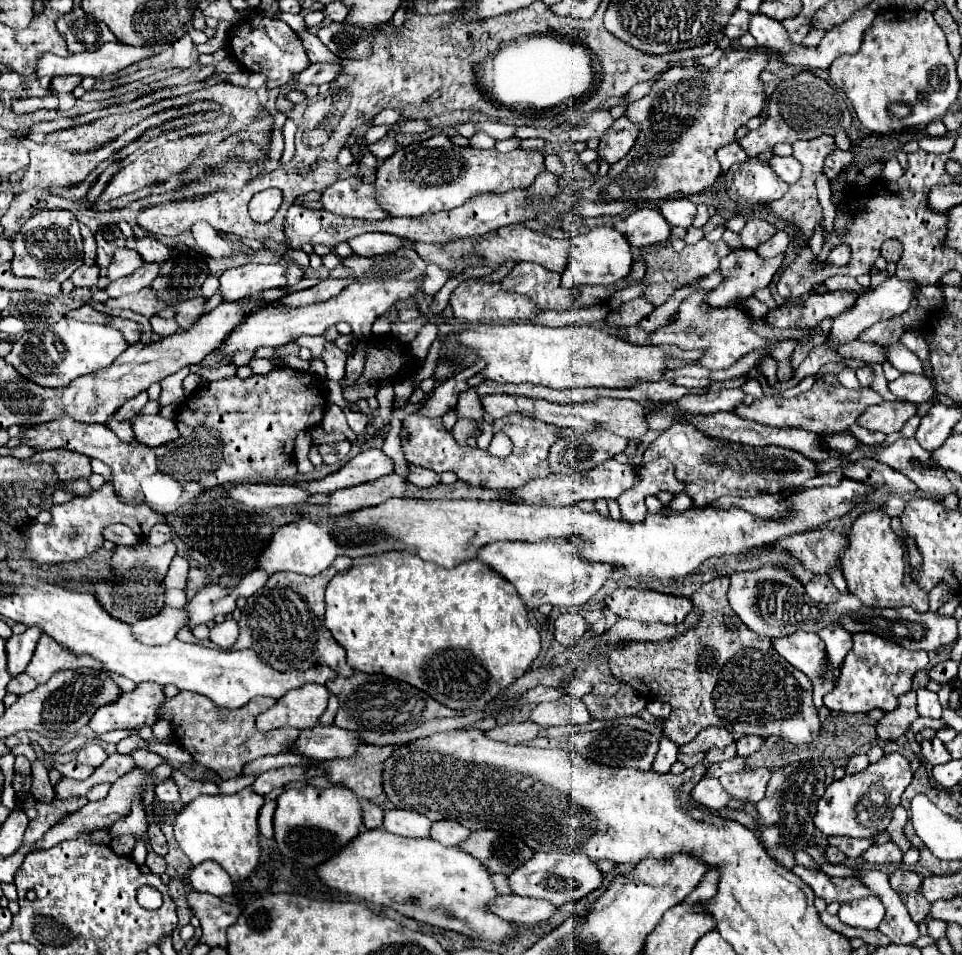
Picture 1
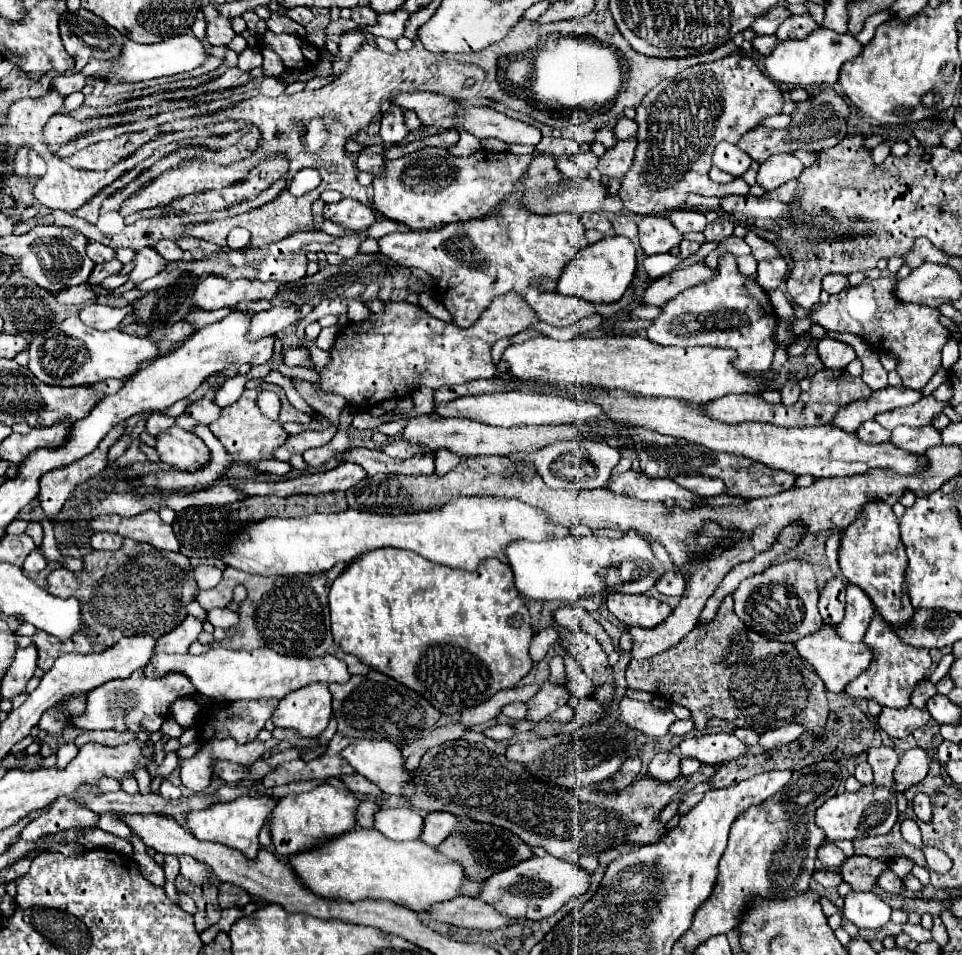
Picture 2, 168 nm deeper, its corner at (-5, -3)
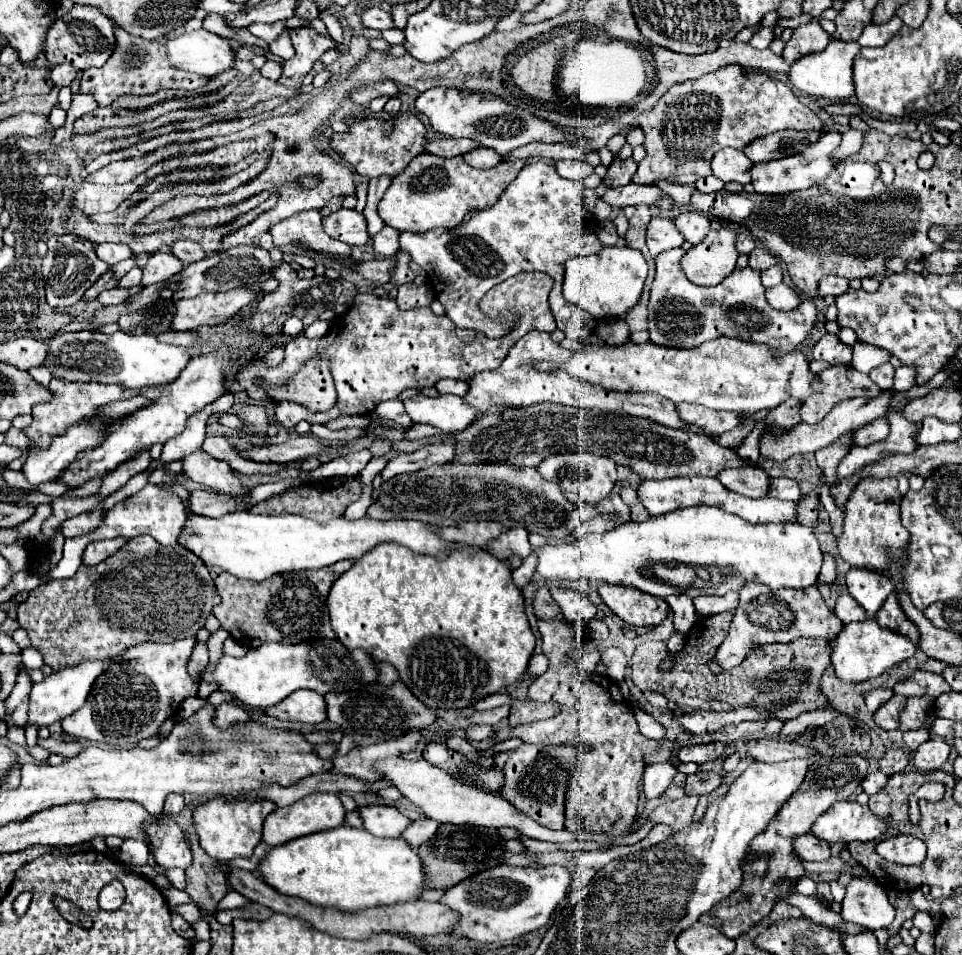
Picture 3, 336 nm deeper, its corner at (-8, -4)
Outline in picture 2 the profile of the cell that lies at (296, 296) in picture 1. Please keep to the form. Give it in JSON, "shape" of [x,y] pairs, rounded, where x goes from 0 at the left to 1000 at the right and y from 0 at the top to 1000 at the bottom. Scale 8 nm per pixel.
{"shape":[[[322,319],[312,321],[283,321],[279,326],[270,326],[262,332],[258,355],[274,355],[285,349],[291,349],[293,345],[301,342],[308,334],[318,332],[324,326]]]}

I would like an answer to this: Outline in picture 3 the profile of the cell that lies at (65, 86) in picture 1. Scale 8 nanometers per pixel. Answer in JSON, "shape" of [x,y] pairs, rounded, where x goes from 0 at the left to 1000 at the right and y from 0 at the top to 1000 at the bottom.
{"shape":[[[63,67],[63,69],[57,69],[57,71],[53,73],[51,82],[53,82],[55,90],[65,92],[65,90],[74,90],[74,86],[80,82],[80,75],[82,75],[82,73],[78,73],[78,71],[72,69],[72,67]]]}

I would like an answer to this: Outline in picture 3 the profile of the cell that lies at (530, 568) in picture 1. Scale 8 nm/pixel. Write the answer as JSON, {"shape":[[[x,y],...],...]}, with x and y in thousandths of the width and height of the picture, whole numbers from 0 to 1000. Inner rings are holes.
{"shape":[[[720,530],[720,532],[706,532],[702,536],[677,542],[673,547],[654,547],[648,551],[641,551],[629,559],[610,559],[606,563],[600,563],[598,568],[583,570],[583,572],[560,572],[554,574],[554,580],[558,582],[558,601],[564,607],[575,607],[583,612],[594,612],[602,605],[610,607],[623,607],[629,612],[641,612],[641,614],[656,614],[662,616],[670,622],[683,624],[683,626],[693,626],[695,622],[706,622],[712,620],[714,624],[722,626],[729,622],[754,622],[758,618],[768,620],[774,609],[791,609],[799,614],[801,618],[810,616],[837,616],[849,609],[853,591],[856,591],[856,580],[851,576],[851,568],[845,559],[843,553],[833,551],[833,549],[781,549],[770,545],[764,538],[749,536],[749,532],[743,530]],[[687,588],[693,593],[702,591],[714,591],[720,593],[727,599],[725,614],[714,614],[712,618],[706,618],[704,614],[698,614],[689,607],[685,607],[679,601],[679,593]]]}

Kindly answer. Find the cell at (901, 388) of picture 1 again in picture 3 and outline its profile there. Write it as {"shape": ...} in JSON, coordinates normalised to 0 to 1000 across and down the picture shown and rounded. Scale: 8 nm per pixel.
{"shape":[[[916,408],[916,415],[910,417],[891,417],[891,419],[878,419],[878,423],[870,423],[870,427],[866,427],[851,444],[828,444],[826,448],[820,448],[818,454],[810,457],[810,459],[801,459],[801,457],[791,457],[789,465],[791,465],[791,475],[804,482],[816,482],[824,475],[845,475],[853,469],[864,467],[866,463],[870,463],[876,454],[880,452],[891,452],[891,448],[897,448],[899,444],[918,438],[924,427],[926,427],[926,419],[928,419],[928,408]]]}

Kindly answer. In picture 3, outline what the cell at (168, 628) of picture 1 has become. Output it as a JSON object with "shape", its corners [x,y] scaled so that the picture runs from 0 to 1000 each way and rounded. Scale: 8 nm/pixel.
{"shape":[[[109,689],[109,691],[84,691],[82,695],[78,697],[70,697],[65,702],[59,702],[55,704],[53,708],[49,708],[45,714],[41,716],[34,716],[34,723],[32,723],[32,733],[30,733],[30,754],[28,754],[28,760],[51,760],[59,754],[65,754],[68,750],[72,750],[74,746],[82,743],[90,729],[93,729],[93,720],[97,718],[97,714],[107,706],[111,704],[117,695],[126,695],[124,689]]]}

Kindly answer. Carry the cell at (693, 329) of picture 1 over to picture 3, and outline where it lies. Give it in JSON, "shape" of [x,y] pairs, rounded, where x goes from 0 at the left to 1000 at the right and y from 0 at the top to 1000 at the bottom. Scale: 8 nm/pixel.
{"shape":[[[700,260],[687,264],[681,270],[683,287],[675,312],[675,350],[679,360],[698,364],[720,364],[731,360],[733,356],[756,352],[774,358],[797,360],[804,366],[804,371],[812,375],[816,369],[831,364],[831,360],[843,348],[849,335],[845,314],[837,312],[831,318],[828,327],[810,327],[801,323],[801,318],[795,312],[795,299],[791,297],[789,283],[783,283],[781,279],[764,281],[745,299],[722,299],[708,285],[706,272],[710,270],[710,266],[710,260]]]}

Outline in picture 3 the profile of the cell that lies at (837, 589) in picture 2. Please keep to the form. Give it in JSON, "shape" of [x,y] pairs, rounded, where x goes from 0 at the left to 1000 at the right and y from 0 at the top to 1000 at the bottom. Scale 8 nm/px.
{"shape":[[[874,622],[874,624],[870,626],[870,632],[868,632],[866,643],[868,643],[876,653],[880,653],[880,651],[893,651],[893,649],[899,649],[899,647],[901,647],[901,645],[899,645],[899,639],[893,637],[893,632],[891,632],[883,622]]]}

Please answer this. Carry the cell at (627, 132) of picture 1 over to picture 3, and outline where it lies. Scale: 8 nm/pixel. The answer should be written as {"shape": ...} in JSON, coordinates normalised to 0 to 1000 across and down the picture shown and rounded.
{"shape":[[[639,165],[637,172],[631,176],[631,184],[629,184],[629,193],[633,197],[639,197],[639,195],[650,195],[656,191],[658,182],[662,180],[662,170],[658,165],[652,165],[652,168],[643,168]]]}

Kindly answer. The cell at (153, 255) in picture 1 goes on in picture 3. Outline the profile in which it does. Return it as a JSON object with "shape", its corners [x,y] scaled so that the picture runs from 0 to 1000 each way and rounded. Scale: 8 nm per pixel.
{"shape":[[[184,251],[178,258],[178,266],[184,268],[190,276],[199,276],[199,274],[205,274],[211,268],[215,268],[215,264],[205,253],[199,253],[199,251]]]}

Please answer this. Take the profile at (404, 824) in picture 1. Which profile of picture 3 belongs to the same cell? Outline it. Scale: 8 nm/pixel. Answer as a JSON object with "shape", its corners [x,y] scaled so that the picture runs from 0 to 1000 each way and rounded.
{"shape":[[[379,844],[373,846],[373,852],[377,867],[396,877],[417,877],[417,871],[427,863],[427,859],[409,844]]]}

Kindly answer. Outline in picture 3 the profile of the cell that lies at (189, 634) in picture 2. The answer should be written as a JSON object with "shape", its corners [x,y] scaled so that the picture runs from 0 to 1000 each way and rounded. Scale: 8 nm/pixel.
{"shape":[[[199,666],[178,674],[151,672],[134,679],[126,695],[101,710],[88,739],[63,754],[65,766],[124,783],[138,783],[144,775],[163,771],[167,758],[186,743],[188,735],[196,729],[205,729],[207,712],[199,710],[194,704],[194,693],[203,674],[205,668]]]}

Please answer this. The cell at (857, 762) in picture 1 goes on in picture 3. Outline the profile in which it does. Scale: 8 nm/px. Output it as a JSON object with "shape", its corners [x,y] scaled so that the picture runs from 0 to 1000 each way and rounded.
{"shape":[[[912,806],[912,808],[903,808],[903,813],[899,813],[895,825],[905,834],[905,831],[914,829],[914,827],[920,823],[920,819],[922,819],[922,813]]]}

